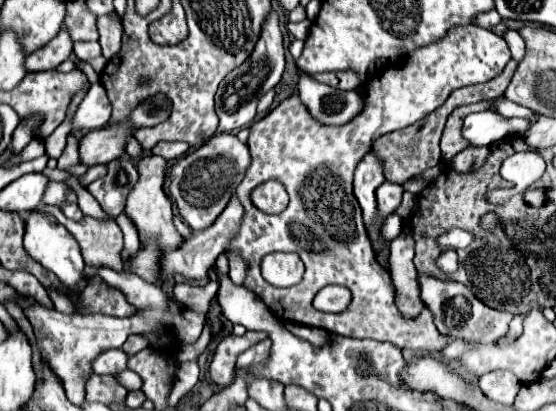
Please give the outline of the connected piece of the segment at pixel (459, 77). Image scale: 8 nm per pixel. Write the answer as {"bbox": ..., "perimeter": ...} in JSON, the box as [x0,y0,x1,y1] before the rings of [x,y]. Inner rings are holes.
{"bbox":[230,26,510,350],"perimeter":[[[458,26],[452,28],[446,38],[408,54],[402,66],[378,70],[364,88],[364,110],[346,126],[322,126],[308,114],[298,94],[282,100],[268,116],[254,122],[248,138],[252,162],[236,188],[236,196],[244,204],[246,214],[240,232],[230,246],[232,250],[240,250],[250,266],[244,286],[258,294],[276,318],[324,328],[340,336],[374,338],[410,350],[442,350],[450,342],[460,340],[436,330],[428,306],[424,306],[416,318],[406,318],[398,310],[392,276],[376,260],[376,252],[362,222],[362,210],[352,194],[352,174],[378,136],[426,118],[456,88],[492,80],[504,70],[508,60],[510,50],[504,38],[480,26]],[[260,176],[270,176],[284,184],[290,204],[282,214],[270,216],[258,212],[252,204],[250,192],[260,184]],[[276,250],[302,256],[306,272],[300,284],[290,288],[266,284],[260,274],[260,260]],[[326,284],[342,284],[352,292],[352,302],[348,306],[352,312],[330,314],[312,306],[316,292]]]}

